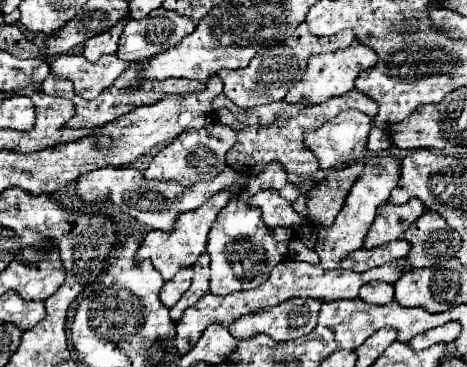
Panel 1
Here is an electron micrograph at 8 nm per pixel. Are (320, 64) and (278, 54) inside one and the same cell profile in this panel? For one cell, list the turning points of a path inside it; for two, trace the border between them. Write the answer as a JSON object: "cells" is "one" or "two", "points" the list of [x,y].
{"cells":"two","points":[[285,100],[289,89],[304,77],[309,57],[346,49],[356,43]]}

